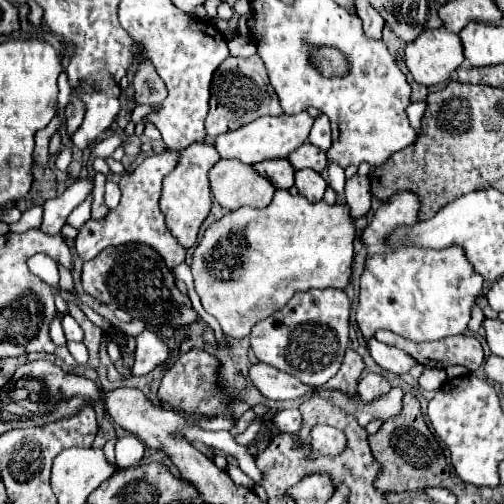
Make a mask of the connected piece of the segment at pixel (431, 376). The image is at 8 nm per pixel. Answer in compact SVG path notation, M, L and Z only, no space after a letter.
M425 367L423 375L419 377L419 385L427 391L437 391L447 379L447 373L443 369Z

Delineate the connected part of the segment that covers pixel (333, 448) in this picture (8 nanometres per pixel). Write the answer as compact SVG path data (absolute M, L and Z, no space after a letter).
M315 427L313 429L313 439L311 439L311 445L317 453L323 453L323 455L337 455L343 451L345 447L345 435L333 427Z

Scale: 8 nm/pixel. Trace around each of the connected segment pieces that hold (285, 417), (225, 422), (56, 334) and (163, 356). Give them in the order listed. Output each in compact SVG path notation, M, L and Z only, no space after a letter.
M285 409L279 415L275 415L272 422L285 433L297 433L301 429L301 413L297 409Z
M201 417L201 427L205 429L211 429L211 431L230 430L234 424L229 419L223 419L223 417L215 417L215 419L207 419L207 417Z
M57 313L57 317L53 317L53 323L49 325L51 329L51 339L55 341L55 345L65 345L65 333L61 329L61 317Z
M143 331L137 335L137 349L135 349L135 363L131 373L133 375L145 375L151 369L155 369L159 363L167 361L169 349L167 343L153 331Z

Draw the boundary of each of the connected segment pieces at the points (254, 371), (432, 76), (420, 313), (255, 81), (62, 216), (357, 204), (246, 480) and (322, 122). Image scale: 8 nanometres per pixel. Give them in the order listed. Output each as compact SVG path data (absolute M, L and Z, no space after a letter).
M253 363L249 367L249 377L253 385L267 397L275 401L285 401L285 399L295 399L303 397L307 393L315 393L315 387L307 387L301 381L293 379L293 375L283 373L267 363Z
M443 27L423 31L413 43L409 43L405 47L405 65L407 65L409 73L413 75L413 79L425 87L449 81L451 73L463 63L463 59L465 59L463 57L463 45L461 45L459 37L455 33L445 31Z
M401 191L389 201L381 203L373 221L363 231L363 243L371 259L367 259L361 275L355 321L365 341L369 341L379 329L393 331L411 341L437 341L467 329L471 305L483 287L483 279L473 271L461 247L441 250L401 247L395 251L385 251L385 237L399 225L417 223L417 211L417 195Z
M259 55L239 59L239 57L227 57L221 67L213 75L211 83L211 99L209 99L209 115L205 119L205 131L207 137L215 139L221 133L235 131L263 115L281 115L281 105L277 99L277 93L273 91L265 65Z
M77 179L63 195L57 195L53 199L47 199L43 203L43 223L41 229L49 235L55 235L65 225L67 215L87 199L87 195L93 191L93 179Z
M351 177L345 183L345 201L349 205L351 217L363 217L371 209L371 189L369 189L369 179L367 177Z
M227 465L225 471L229 474L236 485L242 485L248 489L253 489L255 483L239 467Z
M325 115L315 119L315 125L309 135L309 143L313 143L315 147L319 147L323 151L327 151L331 147L331 127L329 127L329 119Z

